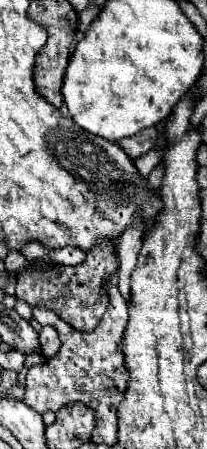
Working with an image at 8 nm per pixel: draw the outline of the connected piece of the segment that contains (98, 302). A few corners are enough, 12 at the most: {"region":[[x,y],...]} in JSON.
{"region":[[98,238],[78,266],[28,266],[16,298],[90,332],[118,272],[118,242]]}

